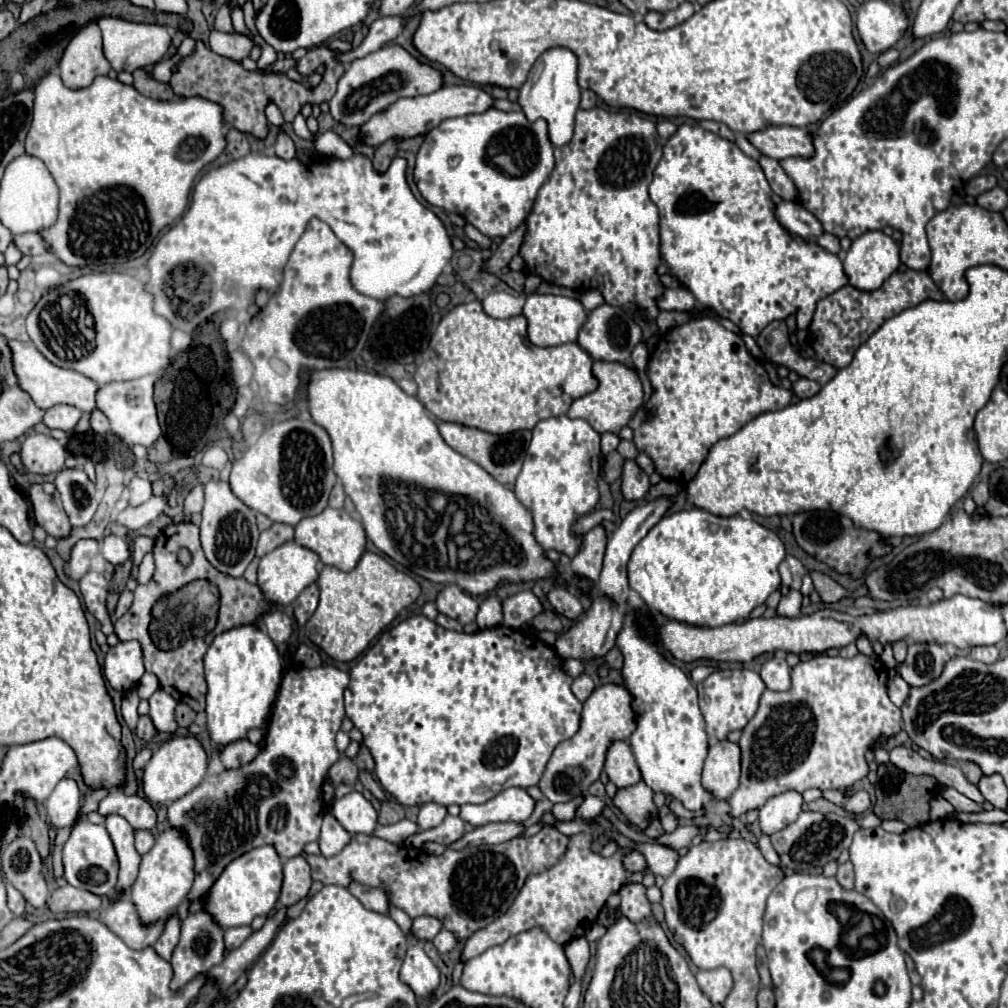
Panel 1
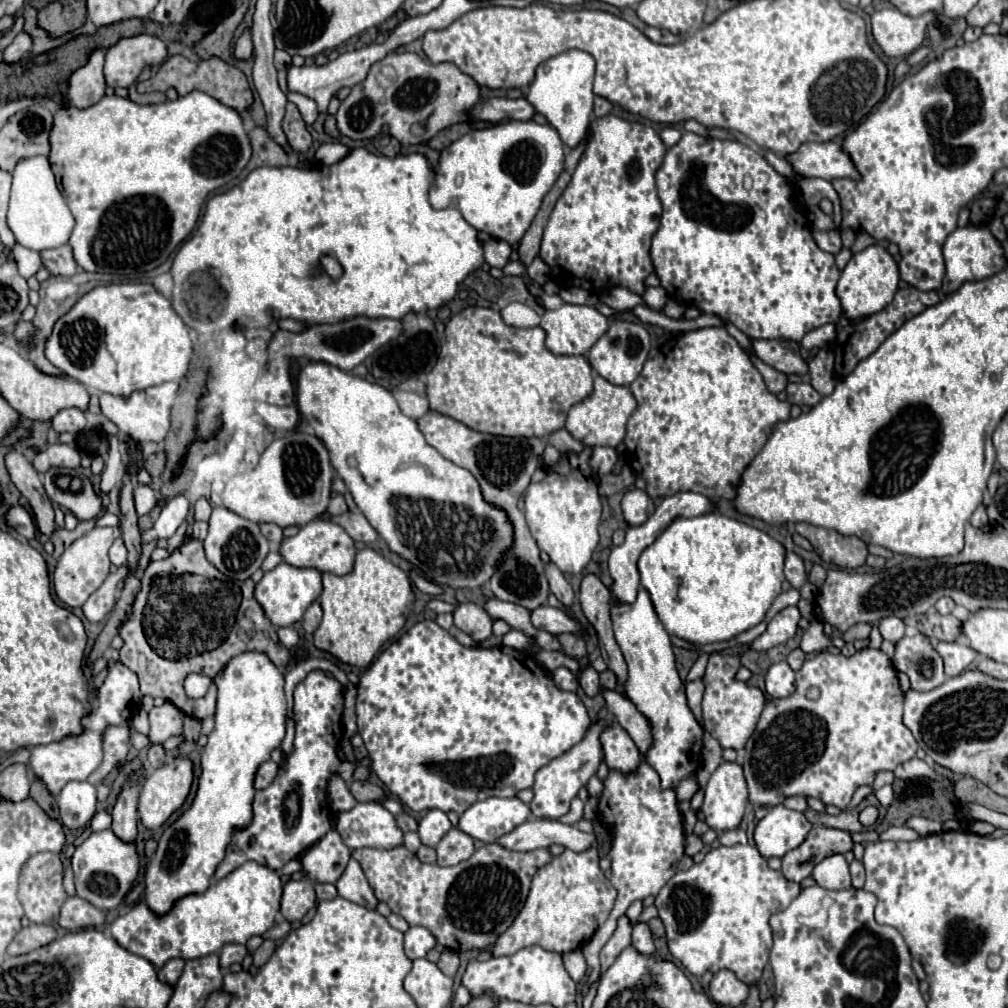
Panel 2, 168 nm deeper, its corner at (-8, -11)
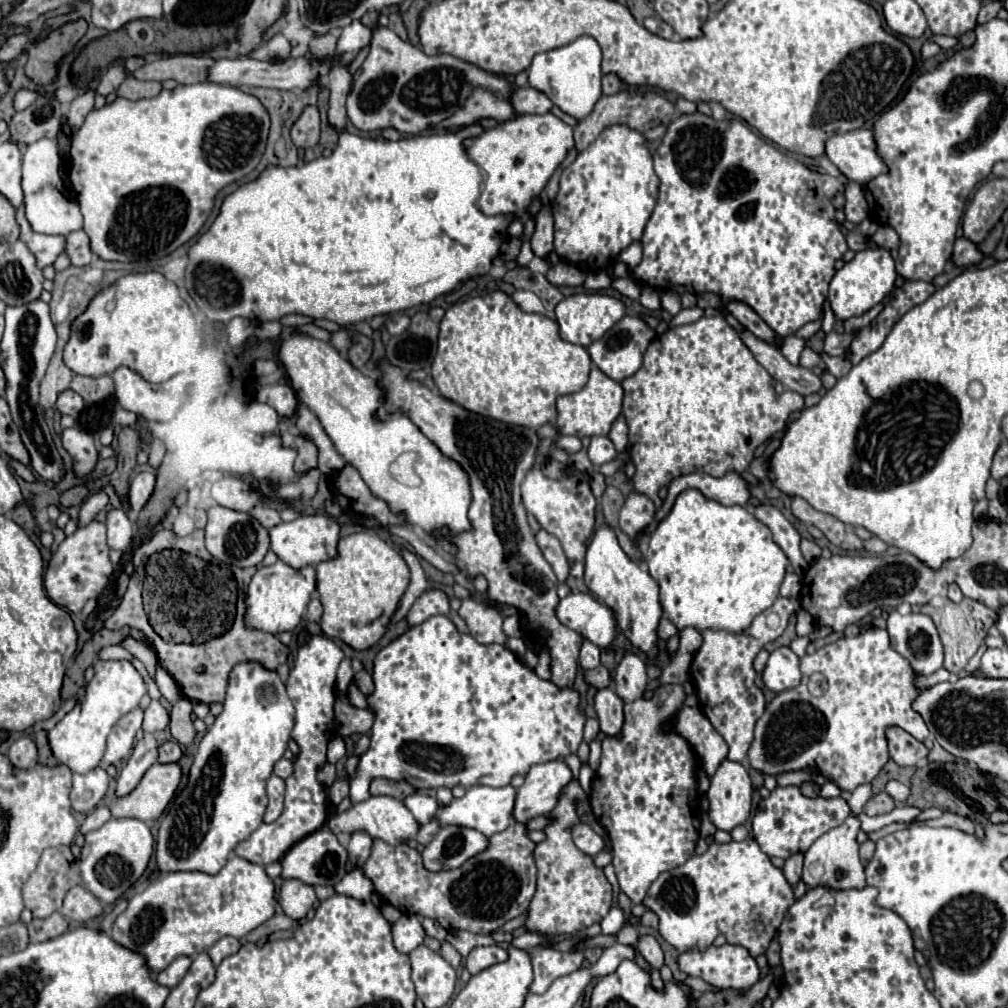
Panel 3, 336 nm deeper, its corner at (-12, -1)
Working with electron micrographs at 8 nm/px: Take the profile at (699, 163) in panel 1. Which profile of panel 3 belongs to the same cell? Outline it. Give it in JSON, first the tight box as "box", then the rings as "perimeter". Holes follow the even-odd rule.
{"box":[630,113,848,337],"perimeter":[[[692,113],[692,115],[678,115],[676,119],[672,119],[666,127],[664,137],[660,139],[656,151],[654,151],[654,171],[660,179],[660,187],[658,187],[658,201],[656,207],[644,227],[644,235],[642,235],[642,247],[644,247],[644,257],[640,261],[640,265],[630,269],[630,275],[634,281],[638,281],[640,285],[648,285],[656,291],[674,291],[678,295],[682,293],[694,293],[700,295],[704,291],[712,291],[716,295],[720,295],[724,301],[744,301],[748,303],[770,327],[772,331],[776,331],[780,337],[788,337],[794,335],[802,325],[820,319],[820,311],[822,305],[826,301],[828,295],[828,281],[834,277],[834,263],[838,259],[842,259],[842,255],[848,251],[846,245],[846,237],[840,231],[836,217],[834,217],[834,205],[832,199],[838,193],[844,193],[846,185],[848,185],[848,177],[838,175],[822,175],[818,171],[808,169],[802,161],[778,151],[774,145],[768,145],[764,139],[760,139],[750,127],[746,127],[740,119],[724,119],[724,121],[716,121],[714,117],[708,117],[704,113]]]}

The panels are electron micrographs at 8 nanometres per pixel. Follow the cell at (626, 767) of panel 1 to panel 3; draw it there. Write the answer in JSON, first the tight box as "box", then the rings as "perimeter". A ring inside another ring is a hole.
{"box":[594,687,624,735],"perimeter":[[[604,687],[598,689],[598,693],[594,695],[594,707],[598,713],[598,721],[600,721],[600,729],[606,735],[616,735],[620,733],[620,725],[624,721],[624,703],[620,701],[620,697],[616,697],[614,689]]]}

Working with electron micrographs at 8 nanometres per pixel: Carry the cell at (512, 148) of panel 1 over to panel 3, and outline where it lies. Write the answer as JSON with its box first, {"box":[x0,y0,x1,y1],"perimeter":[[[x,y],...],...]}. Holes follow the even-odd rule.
{"box":[464,113,574,217],"perimeter":[[[552,113],[518,115],[512,121],[498,123],[494,129],[486,129],[478,139],[468,139],[464,145],[468,155],[486,173],[478,207],[486,215],[516,213],[516,217],[524,217],[532,199],[540,195],[556,167],[574,147],[574,137],[572,127]]]}

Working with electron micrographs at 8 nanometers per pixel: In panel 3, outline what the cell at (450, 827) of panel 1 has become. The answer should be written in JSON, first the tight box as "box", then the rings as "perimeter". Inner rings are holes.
{"box":[422,825,488,873],"perimeter":[[[448,825],[438,831],[438,835],[424,847],[422,861],[432,873],[444,869],[456,869],[470,857],[482,853],[488,847],[488,837],[476,829]]]}

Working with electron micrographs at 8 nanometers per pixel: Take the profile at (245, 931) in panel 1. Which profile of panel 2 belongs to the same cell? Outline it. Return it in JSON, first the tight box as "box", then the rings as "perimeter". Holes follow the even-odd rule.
{"box":[220,943,248,971],"perimeter":[[[238,943],[224,945],[222,951],[220,951],[220,965],[222,965],[224,971],[228,971],[228,967],[230,967],[232,963],[242,963],[246,955],[248,955],[246,945],[238,945]]]}

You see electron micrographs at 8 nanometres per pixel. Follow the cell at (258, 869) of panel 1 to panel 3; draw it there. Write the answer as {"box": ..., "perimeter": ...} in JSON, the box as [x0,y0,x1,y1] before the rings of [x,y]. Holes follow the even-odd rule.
{"box":[112,857,274,977],"perimeter":[[[230,857],[216,875],[202,871],[164,873],[128,901],[126,911],[112,925],[112,939],[140,953],[156,977],[180,955],[192,957],[204,953],[226,935],[244,937],[274,915],[274,903],[274,883],[264,873],[264,867]],[[192,907],[196,907],[196,913]]]}

